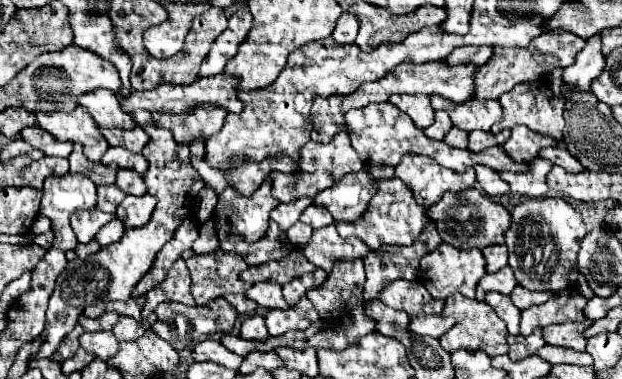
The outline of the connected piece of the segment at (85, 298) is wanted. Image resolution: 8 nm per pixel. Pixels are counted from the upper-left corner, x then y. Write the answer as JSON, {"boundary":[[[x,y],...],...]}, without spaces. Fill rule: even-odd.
{"boundary":[[[137,112],[131,116],[133,122],[137,122],[137,126],[141,126],[149,134],[149,146],[145,146],[143,150],[143,156],[149,160],[149,170],[145,172],[143,178],[147,184],[147,192],[155,196],[159,202],[153,210],[151,220],[145,226],[127,230],[119,242],[101,248],[97,254],[91,254],[85,260],[75,258],[67,264],[67,268],[57,278],[53,296],[49,300],[45,326],[47,340],[37,354],[41,358],[49,358],[57,350],[59,342],[73,330],[81,314],[85,314],[87,318],[97,318],[105,312],[105,302],[131,298],[135,284],[149,272],[157,252],[163,248],[165,242],[173,238],[177,226],[181,224],[185,214],[193,208],[195,196],[199,194],[193,188],[201,180],[201,176],[189,164],[189,146],[175,142],[171,130],[157,128],[157,124],[151,118],[151,112]]]}

